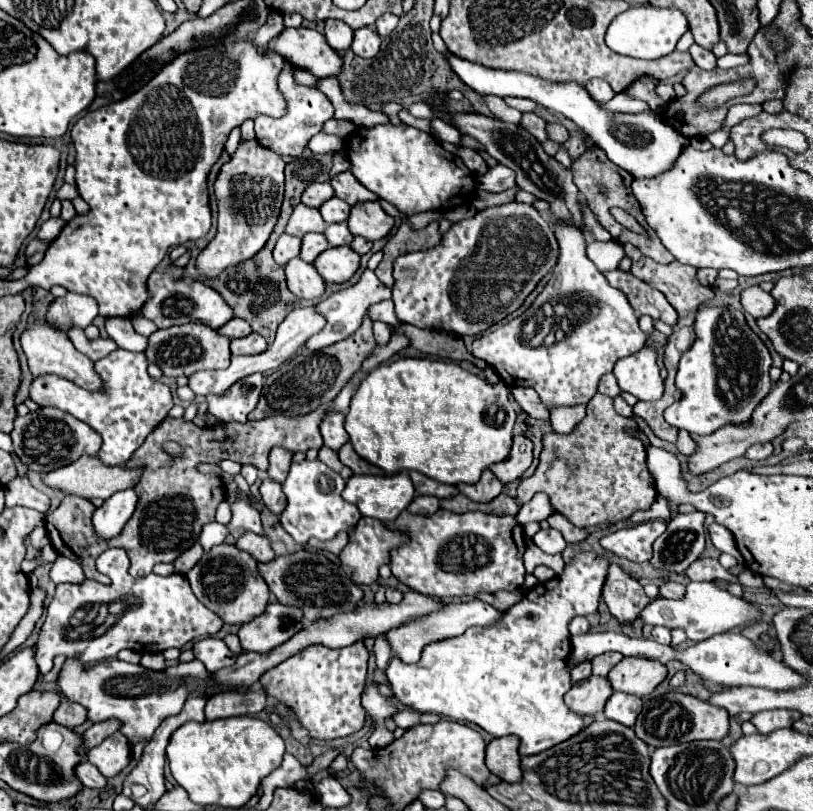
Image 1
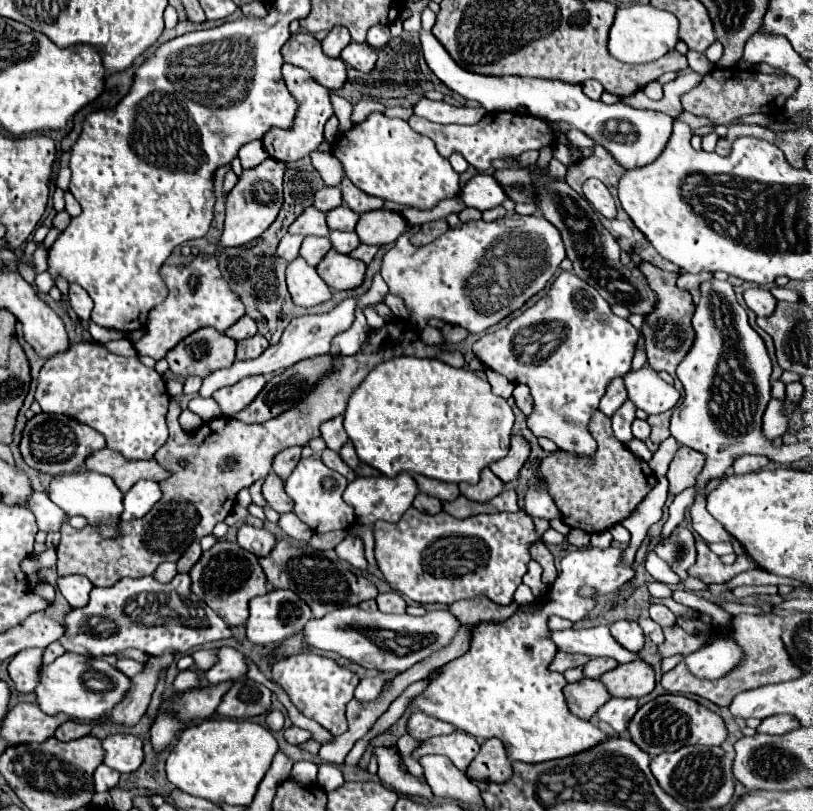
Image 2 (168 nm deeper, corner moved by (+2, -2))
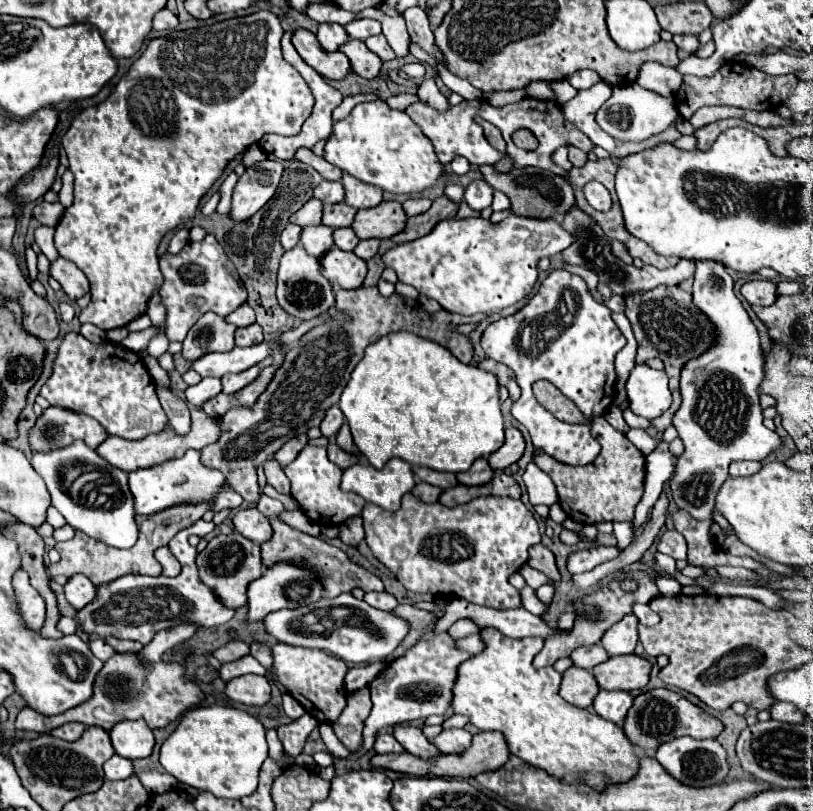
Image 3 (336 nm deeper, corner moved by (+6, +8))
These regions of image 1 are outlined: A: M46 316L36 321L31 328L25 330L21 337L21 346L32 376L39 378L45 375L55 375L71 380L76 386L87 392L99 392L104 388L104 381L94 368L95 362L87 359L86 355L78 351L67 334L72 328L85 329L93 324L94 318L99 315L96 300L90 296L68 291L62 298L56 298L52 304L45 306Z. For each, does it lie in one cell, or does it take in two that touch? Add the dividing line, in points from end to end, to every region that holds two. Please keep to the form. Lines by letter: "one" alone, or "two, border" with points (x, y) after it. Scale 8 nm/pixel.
A: two, border (40, 319), (53, 327), (66, 334)

